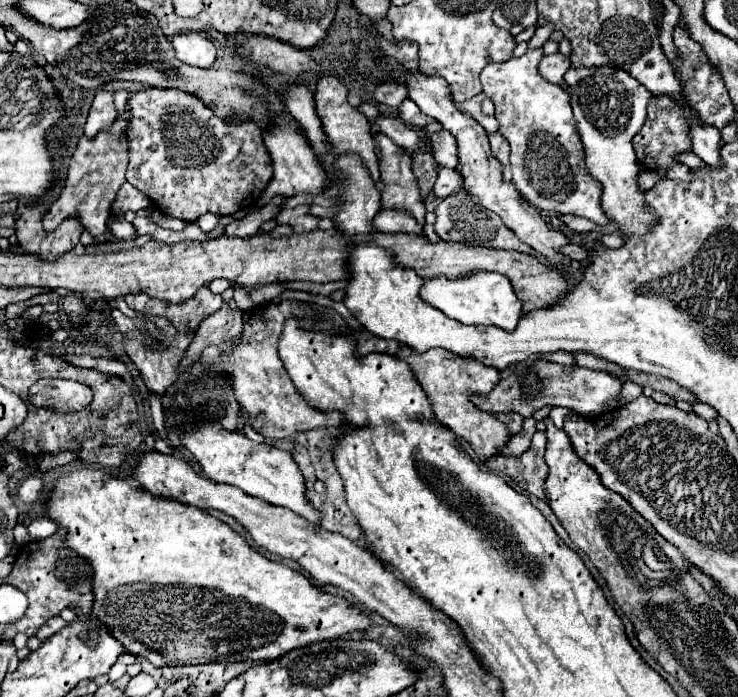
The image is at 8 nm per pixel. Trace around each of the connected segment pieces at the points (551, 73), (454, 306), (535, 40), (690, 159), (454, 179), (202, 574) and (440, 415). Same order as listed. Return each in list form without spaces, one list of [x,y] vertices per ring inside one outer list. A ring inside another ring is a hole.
[[[560,52],[556,54],[550,54],[550,56],[544,56],[542,62],[540,62],[540,72],[546,80],[554,82],[554,84],[560,84],[562,82],[562,76],[564,72],[570,68],[570,56],[564,56]]]
[[[478,272],[470,274],[466,278],[458,280],[446,280],[446,278],[430,278],[422,286],[420,296],[444,312],[446,316],[460,320],[464,324],[486,324],[486,326],[498,326],[504,330],[514,330],[518,320],[522,318],[522,300],[518,298],[512,282],[496,272]]]
[[[551,23],[545,26],[538,26],[533,37],[528,42],[528,47],[532,49],[542,47],[549,40],[553,31],[554,27]]]
[[[691,150],[677,154],[675,160],[678,163],[688,166],[690,169],[704,169],[707,166],[705,162]]]
[[[440,168],[438,178],[434,182],[434,194],[438,198],[446,198],[454,192],[458,192],[462,186],[462,176],[458,170],[450,170],[450,168]]]
[[[82,468],[76,472],[62,472],[60,478],[54,482],[54,488],[50,492],[50,498],[46,500],[46,516],[62,526],[66,530],[66,548],[82,556],[94,576],[92,576],[92,594],[94,594],[94,604],[92,604],[92,618],[96,618],[102,626],[110,630],[110,634],[122,642],[126,652],[140,656],[148,660],[154,666],[180,666],[180,664],[204,664],[204,662],[240,662],[240,660],[276,660],[278,656],[284,656],[286,652],[294,648],[308,646],[312,642],[320,640],[330,640],[330,638],[340,638],[342,634],[354,632],[354,630],[364,630],[370,626],[370,620],[360,614],[358,608],[348,606],[348,602],[340,596],[326,594],[318,588],[314,588],[306,576],[300,572],[288,568],[286,564],[272,562],[266,556],[262,556],[258,550],[246,544],[246,540],[234,532],[228,524],[220,522],[218,518],[210,516],[206,510],[200,510],[190,504],[182,504],[174,498],[166,496],[154,496],[142,488],[136,488],[132,482],[124,478],[114,478],[106,474],[104,470],[92,470],[92,468]]]
[[[360,332],[360,346],[356,348],[356,352],[358,354],[384,352],[384,354],[392,354],[392,356],[406,360],[410,364],[410,368],[414,370],[426,396],[430,398],[436,418],[444,426],[448,426],[456,436],[464,438],[474,448],[474,452],[478,454],[480,460],[488,460],[490,456],[498,454],[510,442],[512,434],[506,428],[506,424],[502,424],[498,418],[494,418],[494,414],[480,410],[470,400],[474,394],[490,394],[500,380],[500,370],[486,368],[484,364],[478,364],[474,360],[450,356],[450,352],[446,352],[442,348],[434,348],[434,350],[428,350],[424,354],[418,354],[416,350],[412,350],[406,344],[400,344],[394,340],[384,340],[384,338],[372,336],[368,332]]]

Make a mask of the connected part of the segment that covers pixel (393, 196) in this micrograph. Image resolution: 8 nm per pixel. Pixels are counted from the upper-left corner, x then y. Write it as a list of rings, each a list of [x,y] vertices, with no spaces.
[[[382,132],[374,134],[374,142],[380,148],[380,180],[384,182],[382,190],[382,210],[404,210],[424,226],[424,206],[420,200],[416,178],[410,170],[410,156],[396,146]]]

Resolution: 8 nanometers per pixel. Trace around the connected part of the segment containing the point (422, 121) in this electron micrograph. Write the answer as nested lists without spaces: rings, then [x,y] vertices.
[[[406,98],[406,100],[402,102],[402,106],[400,106],[400,116],[402,116],[402,120],[404,120],[406,124],[416,126],[416,128],[428,126],[430,122],[434,122],[434,118],[430,118],[430,116],[426,116],[426,114],[422,114],[422,112],[420,112],[420,108],[418,108],[410,98]]]

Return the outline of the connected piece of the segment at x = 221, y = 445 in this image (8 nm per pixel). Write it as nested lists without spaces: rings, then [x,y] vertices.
[[[218,426],[210,428],[198,428],[186,436],[182,436],[182,444],[194,454],[198,464],[202,466],[202,472],[212,482],[222,482],[240,488],[248,496],[260,498],[266,504],[290,508],[304,520],[308,520],[312,526],[320,528],[322,512],[314,508],[314,504],[308,500],[306,480],[290,456],[290,452],[280,450],[272,444],[254,442],[246,438],[242,432],[228,432]]]

